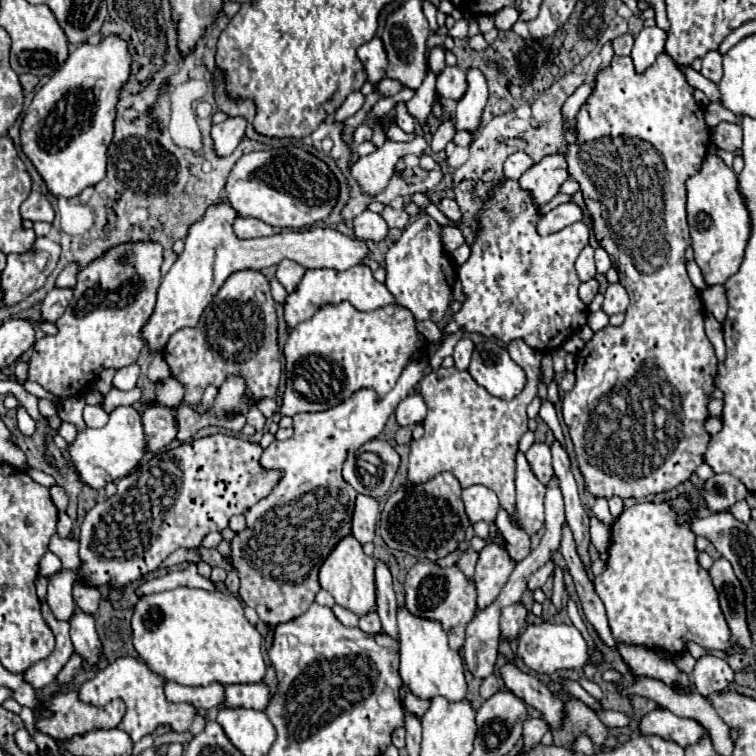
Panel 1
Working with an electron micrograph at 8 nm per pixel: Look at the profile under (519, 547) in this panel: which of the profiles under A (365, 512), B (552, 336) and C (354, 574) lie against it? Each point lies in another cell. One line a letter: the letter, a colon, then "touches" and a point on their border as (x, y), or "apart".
A: apart
B: apart
C: apart

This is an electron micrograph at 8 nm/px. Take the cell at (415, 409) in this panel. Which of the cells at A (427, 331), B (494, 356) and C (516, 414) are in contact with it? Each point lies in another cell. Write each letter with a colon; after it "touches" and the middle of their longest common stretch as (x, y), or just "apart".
A: apart
B: apart
C: touches (425, 404)

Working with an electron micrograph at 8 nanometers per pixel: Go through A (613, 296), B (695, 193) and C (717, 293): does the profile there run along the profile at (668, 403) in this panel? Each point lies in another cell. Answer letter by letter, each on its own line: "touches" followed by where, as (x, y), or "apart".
A: touches (627, 293)
B: touches (686, 193)
C: touches (701, 301)

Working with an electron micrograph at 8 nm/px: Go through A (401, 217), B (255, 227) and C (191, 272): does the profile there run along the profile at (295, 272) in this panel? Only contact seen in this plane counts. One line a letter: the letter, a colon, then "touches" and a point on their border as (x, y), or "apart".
A: apart
B: apart
C: touches (293, 261)

